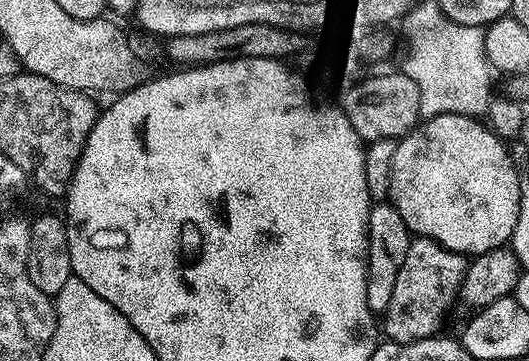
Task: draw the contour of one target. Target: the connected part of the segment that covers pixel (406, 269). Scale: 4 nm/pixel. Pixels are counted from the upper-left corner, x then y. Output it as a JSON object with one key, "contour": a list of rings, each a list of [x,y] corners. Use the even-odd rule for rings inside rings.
{"contour":[[[414,237],[396,277],[391,302],[383,313],[384,337],[391,342],[434,337],[445,322],[445,313],[452,308],[453,301],[458,301],[466,267],[466,255],[443,248],[430,238]]]}

